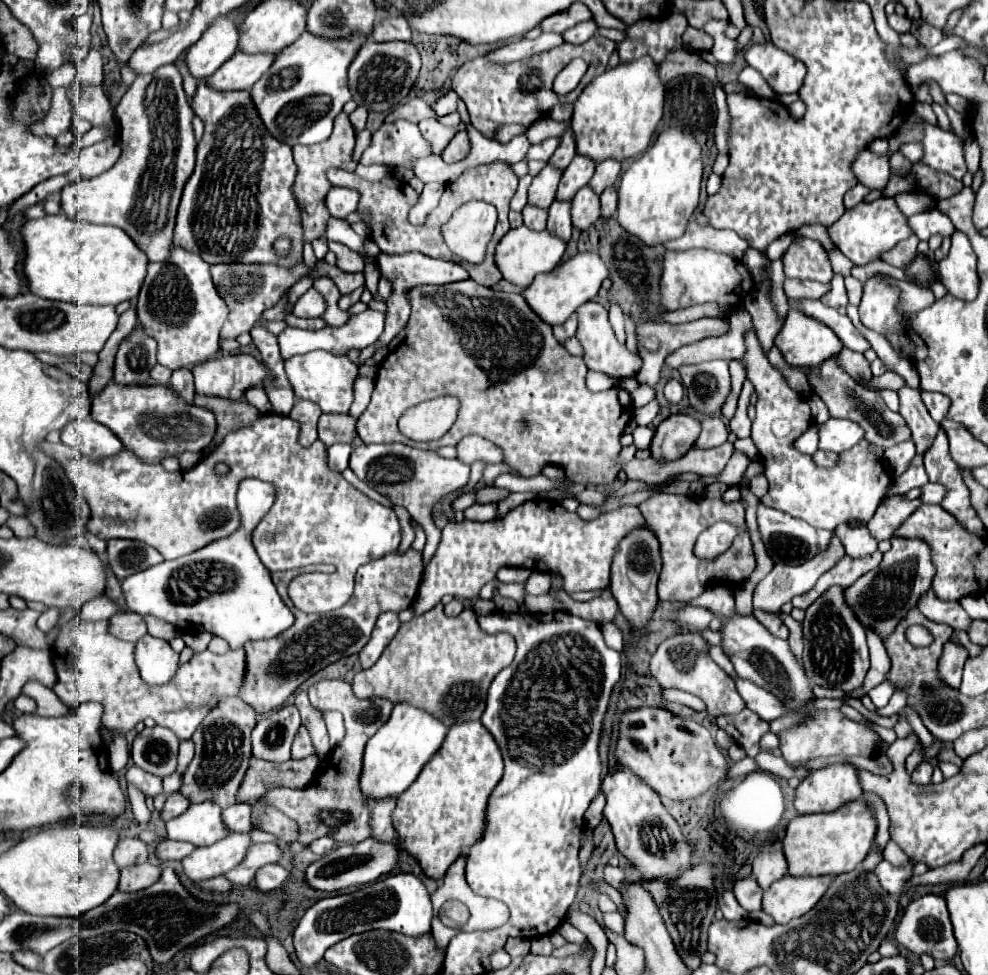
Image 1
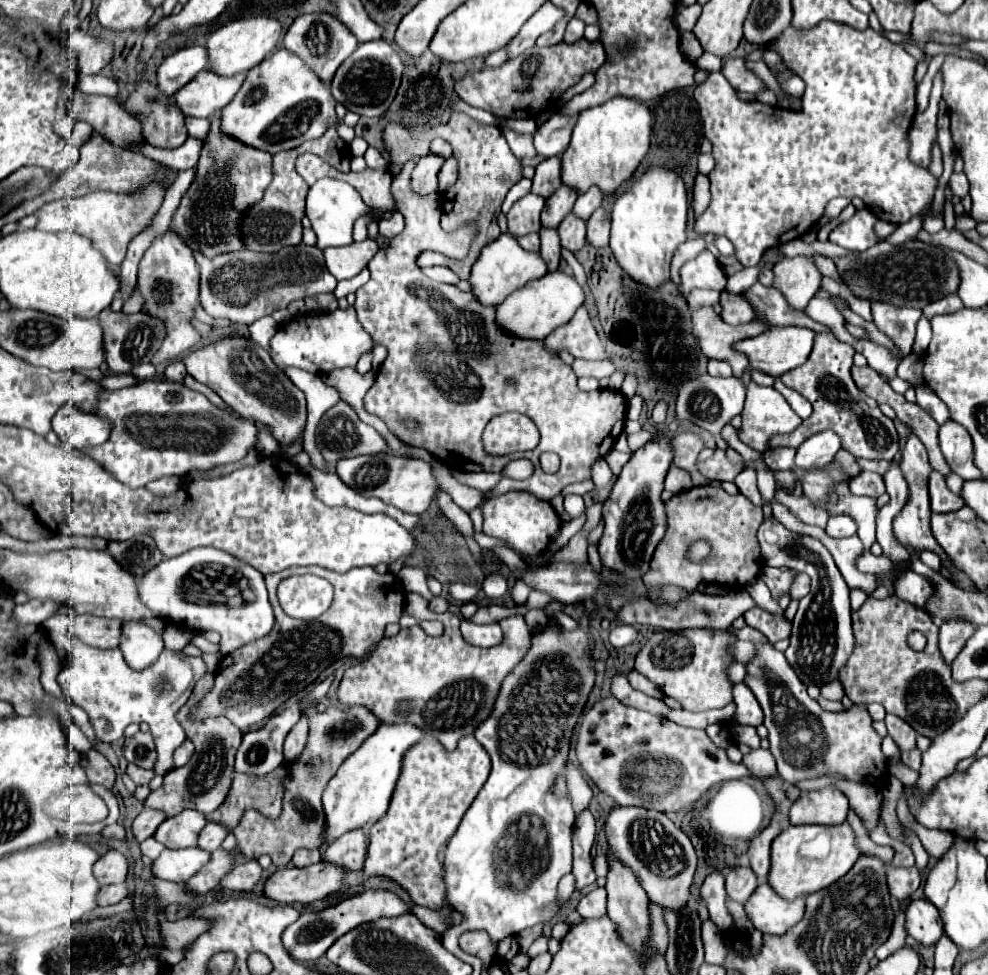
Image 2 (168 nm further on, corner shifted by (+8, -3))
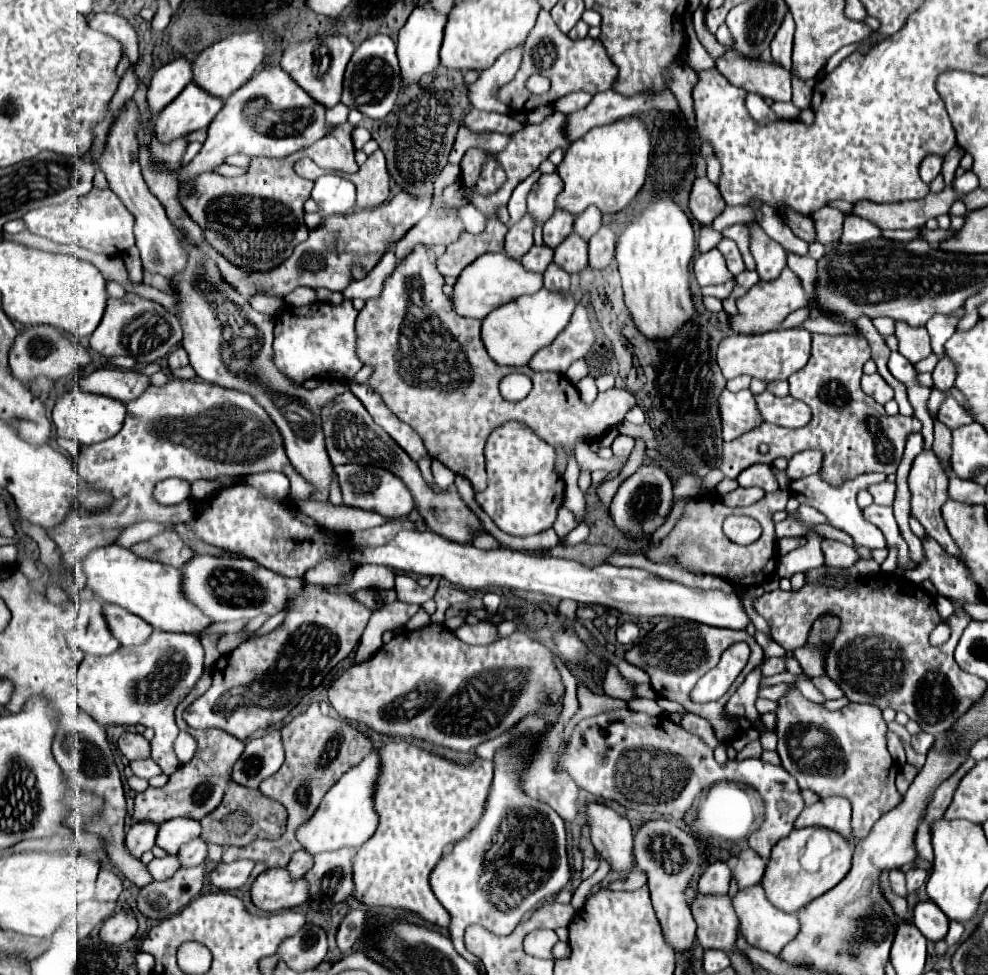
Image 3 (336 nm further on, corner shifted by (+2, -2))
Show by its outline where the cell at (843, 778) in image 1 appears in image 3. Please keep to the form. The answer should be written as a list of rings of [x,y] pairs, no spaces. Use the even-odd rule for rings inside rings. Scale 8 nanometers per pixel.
[[[833,796],[833,798],[823,798],[813,806],[805,806],[805,810],[795,820],[795,828],[807,828],[807,826],[829,828],[841,834],[843,838],[851,840],[853,838],[851,804],[845,798]]]

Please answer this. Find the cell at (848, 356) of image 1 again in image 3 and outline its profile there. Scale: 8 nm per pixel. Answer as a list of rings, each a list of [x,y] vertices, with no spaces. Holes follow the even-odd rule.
[[[865,374],[861,378],[861,386],[879,404],[887,404],[889,400],[893,400],[893,388],[879,374],[871,374],[871,376]]]

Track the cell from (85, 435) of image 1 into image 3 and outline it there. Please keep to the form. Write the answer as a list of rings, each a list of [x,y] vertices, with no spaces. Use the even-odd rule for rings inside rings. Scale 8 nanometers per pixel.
[[[75,386],[57,398],[51,418],[57,428],[57,436],[73,438],[87,446],[87,444],[95,444],[95,442],[115,436],[123,426],[125,414],[127,414],[125,404],[121,404],[119,400],[103,398],[101,394],[83,394],[83,390],[79,390],[79,386]]]

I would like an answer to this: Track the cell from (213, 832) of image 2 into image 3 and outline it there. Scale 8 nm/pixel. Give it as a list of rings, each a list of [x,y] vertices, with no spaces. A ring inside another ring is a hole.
[[[195,838],[195,840],[187,842],[187,846],[183,846],[183,850],[179,850],[177,858],[179,858],[181,868],[191,868],[191,866],[203,864],[205,854],[207,854],[207,844],[201,838]]]

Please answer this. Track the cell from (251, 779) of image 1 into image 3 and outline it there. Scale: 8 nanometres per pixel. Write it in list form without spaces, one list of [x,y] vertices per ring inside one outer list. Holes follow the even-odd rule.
[[[231,782],[219,808],[215,808],[211,814],[207,814],[207,818],[201,820],[203,828],[201,838],[207,844],[247,846],[255,838],[267,838],[267,840],[279,838],[285,830],[285,824],[287,824],[287,810],[283,808],[283,804],[265,798],[259,790],[249,790],[245,786]]]

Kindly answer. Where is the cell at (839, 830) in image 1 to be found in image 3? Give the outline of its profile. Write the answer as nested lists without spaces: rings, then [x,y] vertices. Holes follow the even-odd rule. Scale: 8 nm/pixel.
[[[801,828],[779,840],[773,846],[765,874],[761,878],[761,886],[773,906],[787,914],[795,914],[805,904],[837,886],[837,882],[841,882],[851,868],[853,848],[847,844],[849,842],[841,834],[827,828]]]

